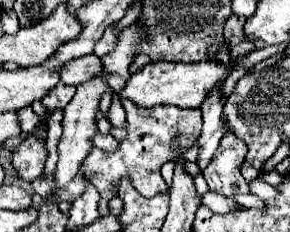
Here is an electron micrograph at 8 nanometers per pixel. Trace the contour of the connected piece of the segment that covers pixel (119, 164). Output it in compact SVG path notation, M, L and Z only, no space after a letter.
M122 101L126 109L126 123L128 123L128 137L120 141L120 149L116 153L106 153L102 149L92 149L92 153L84 159L80 173L76 179L66 185L64 189L56 191L58 201L74 201L84 191L84 177L88 177L100 191L100 215L108 215L108 201L112 199L112 183L120 181L122 177L130 177L132 185L142 193L142 197L154 197L160 193L168 193L168 183L160 175L160 167L164 161L170 161L175 153L170 151L172 137L178 137L178 145L184 151L191 148L197 141L202 129L202 113L200 109L180 109L174 105L158 105L158 107L138 107L132 101Z

